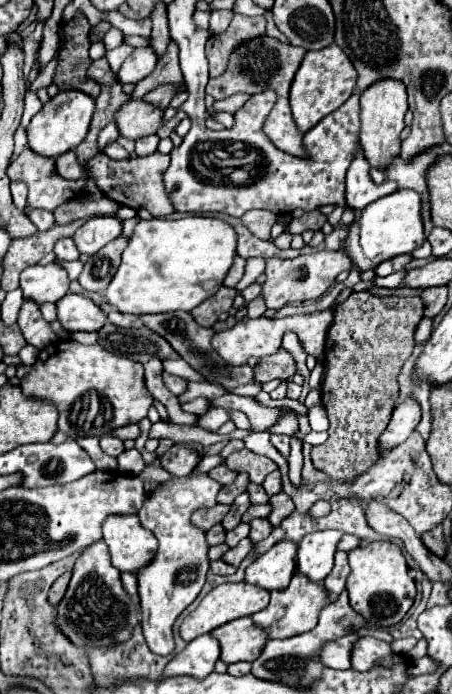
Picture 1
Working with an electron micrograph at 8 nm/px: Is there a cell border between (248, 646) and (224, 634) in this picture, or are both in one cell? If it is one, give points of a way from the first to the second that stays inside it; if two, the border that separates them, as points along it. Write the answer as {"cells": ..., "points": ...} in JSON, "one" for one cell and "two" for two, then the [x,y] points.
{"cells":"one","points":[[242,646]]}

